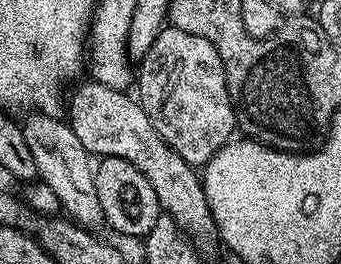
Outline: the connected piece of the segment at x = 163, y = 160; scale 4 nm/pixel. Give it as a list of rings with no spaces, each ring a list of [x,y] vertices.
[[[93,79],[84,85],[75,84],[74,94],[70,97],[70,117],[68,123],[86,148],[95,158],[115,157],[130,161],[156,191],[158,208],[165,216],[174,220],[187,237],[195,242],[215,240],[216,230],[212,211],[208,207],[206,192],[202,186],[199,170],[189,165],[152,127],[150,116],[129,92],[113,89]]]

